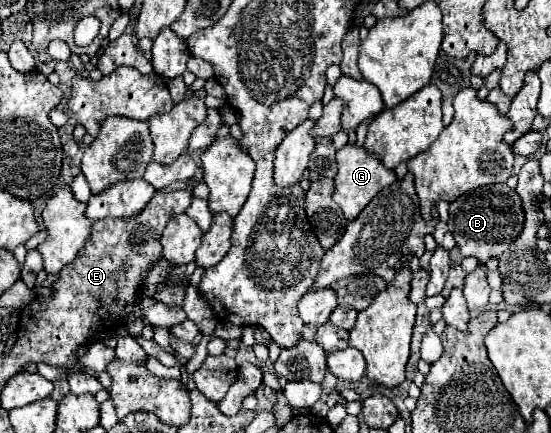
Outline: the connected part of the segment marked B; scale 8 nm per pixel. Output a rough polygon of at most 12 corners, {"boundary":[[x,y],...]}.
{"boundary":[[508,184],[450,202],[462,256],[498,258],[522,232]]}

